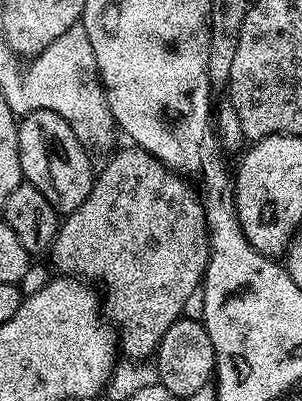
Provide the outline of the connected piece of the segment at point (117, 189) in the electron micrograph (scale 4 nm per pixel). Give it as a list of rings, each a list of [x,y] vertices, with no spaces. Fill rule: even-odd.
[[[127,147],[111,153],[104,169],[95,173],[86,202],[59,221],[50,257],[57,273],[88,282],[100,280],[102,308],[116,329],[119,351],[129,361],[144,362],[155,357],[162,334],[184,316],[186,298],[201,287],[208,265],[208,223],[203,199],[179,171],[167,168],[146,150]]]

